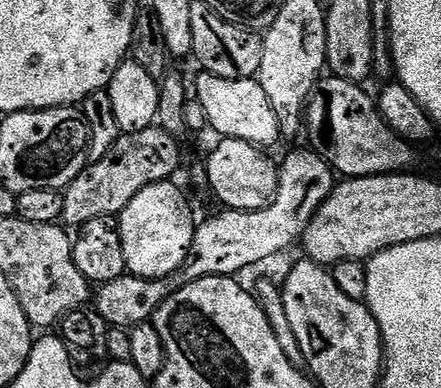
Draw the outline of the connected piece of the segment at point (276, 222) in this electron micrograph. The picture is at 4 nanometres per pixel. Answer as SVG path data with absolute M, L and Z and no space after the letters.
M305 149L287 154L285 162L280 162L277 192L269 204L261 209L225 209L207 218L202 225L200 222L194 228L191 247L183 263L169 274L168 284L176 287L203 277L233 277L240 269L249 269L283 252L288 245L296 241L298 244L309 220L329 198L335 184L335 173L329 168L329 162L320 153Z

